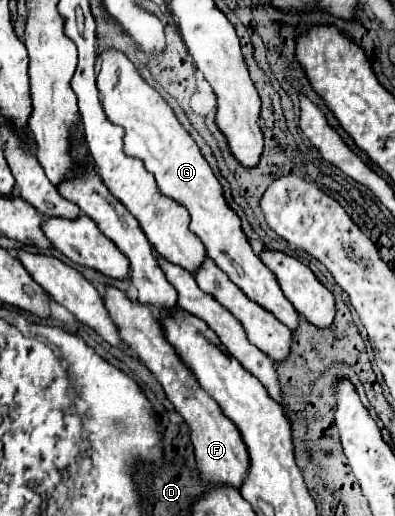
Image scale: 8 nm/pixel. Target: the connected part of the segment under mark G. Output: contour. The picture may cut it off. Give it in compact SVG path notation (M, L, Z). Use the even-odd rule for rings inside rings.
M116 50L100 54L100 72L98 72L98 90L102 98L104 112L108 120L116 126L124 128L124 152L128 156L140 158L144 168L154 174L160 194L180 202L190 212L190 230L202 240L206 246L208 258L212 258L220 270L224 270L230 280L256 304L272 312L282 324L290 330L298 328L298 312L282 294L280 284L272 270L268 270L262 260L252 252L242 228L240 218L224 200L222 186L212 174L208 162L202 158L192 136L180 126L172 108L166 100L150 88L134 64Z

